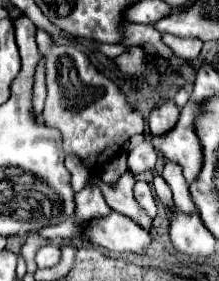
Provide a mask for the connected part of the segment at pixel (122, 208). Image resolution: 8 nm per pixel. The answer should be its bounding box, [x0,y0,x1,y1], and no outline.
[93,171,151,229]

